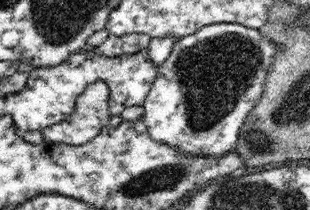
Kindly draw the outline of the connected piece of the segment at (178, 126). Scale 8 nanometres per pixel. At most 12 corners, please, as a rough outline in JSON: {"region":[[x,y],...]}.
{"region":[[215,22],[177,38],[143,102],[180,155],[237,146],[278,51]]}

